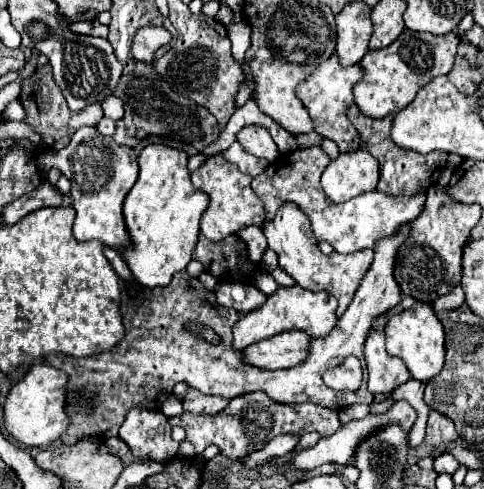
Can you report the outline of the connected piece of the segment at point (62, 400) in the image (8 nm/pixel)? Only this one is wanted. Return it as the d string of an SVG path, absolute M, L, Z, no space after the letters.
M35 362L27 376L13 384L13 388L7 394L5 406L3 406L3 416L5 416L5 426L13 434L13 438L31 448L31 446L49 446L55 440L63 436L63 432L69 428L71 420L65 412L67 406L67 384L69 378L63 370L57 370L45 362Z

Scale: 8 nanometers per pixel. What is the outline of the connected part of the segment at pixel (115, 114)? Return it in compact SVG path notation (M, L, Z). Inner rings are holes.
M109 96L105 102L101 102L101 106L103 106L103 112L105 112L107 118L121 120L125 116L125 104L117 96Z

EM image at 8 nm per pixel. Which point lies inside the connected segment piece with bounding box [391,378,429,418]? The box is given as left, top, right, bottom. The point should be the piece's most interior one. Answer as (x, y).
(412, 391)

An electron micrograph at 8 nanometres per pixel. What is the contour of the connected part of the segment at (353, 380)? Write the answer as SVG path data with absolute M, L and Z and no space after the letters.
M355 356L347 357L343 363L327 374L323 374L323 382L333 388L333 390L357 390L363 379L363 369L358 358Z

